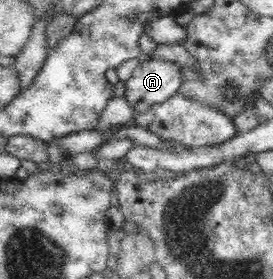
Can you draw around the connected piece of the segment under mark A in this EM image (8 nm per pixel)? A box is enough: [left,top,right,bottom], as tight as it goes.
[124,59,181,117]

